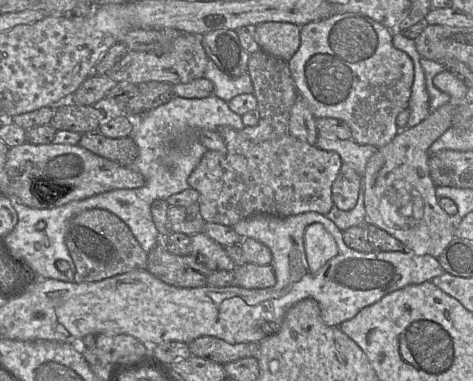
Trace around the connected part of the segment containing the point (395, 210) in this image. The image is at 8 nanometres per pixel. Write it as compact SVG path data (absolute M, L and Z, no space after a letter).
M451 99L418 125L399 131L391 142L378 148L362 176L368 223L388 232L405 246L405 251L417 255L437 258L455 236L456 220L439 206L428 165L429 147L452 126L455 112L456 102Z

